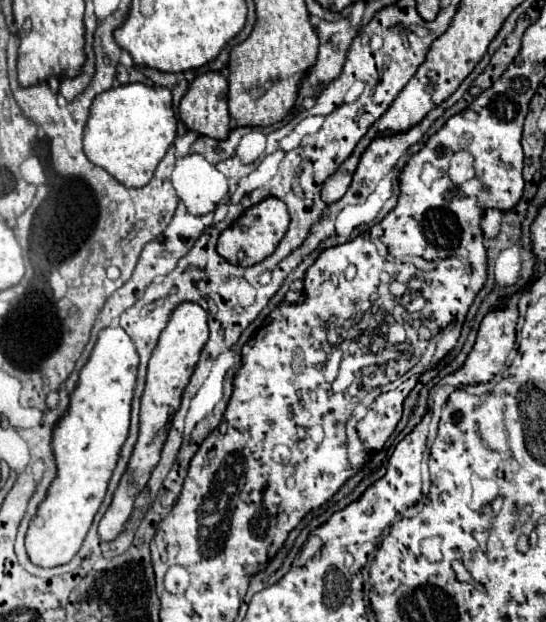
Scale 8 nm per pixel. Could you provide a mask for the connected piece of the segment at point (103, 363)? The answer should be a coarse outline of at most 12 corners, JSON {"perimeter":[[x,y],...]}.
{"perimeter":[[97,334],[53,428],[57,476],[25,548],[79,552],[129,432],[139,356]]}

